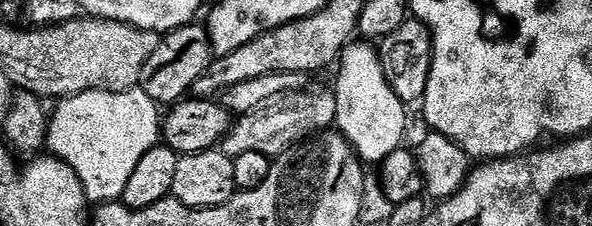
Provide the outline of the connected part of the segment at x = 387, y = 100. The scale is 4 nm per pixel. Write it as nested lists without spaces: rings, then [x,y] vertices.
[[[364,39],[353,40],[340,54],[340,78],[334,84],[335,125],[356,151],[361,162],[383,163],[393,148],[392,136],[400,137],[408,129],[406,103],[388,81],[380,50]]]

